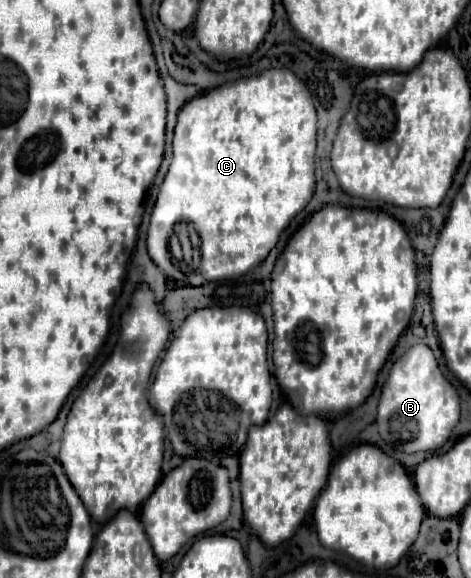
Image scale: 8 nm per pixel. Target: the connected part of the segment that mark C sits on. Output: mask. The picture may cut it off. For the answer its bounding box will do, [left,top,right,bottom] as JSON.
[148,68,316,286]

